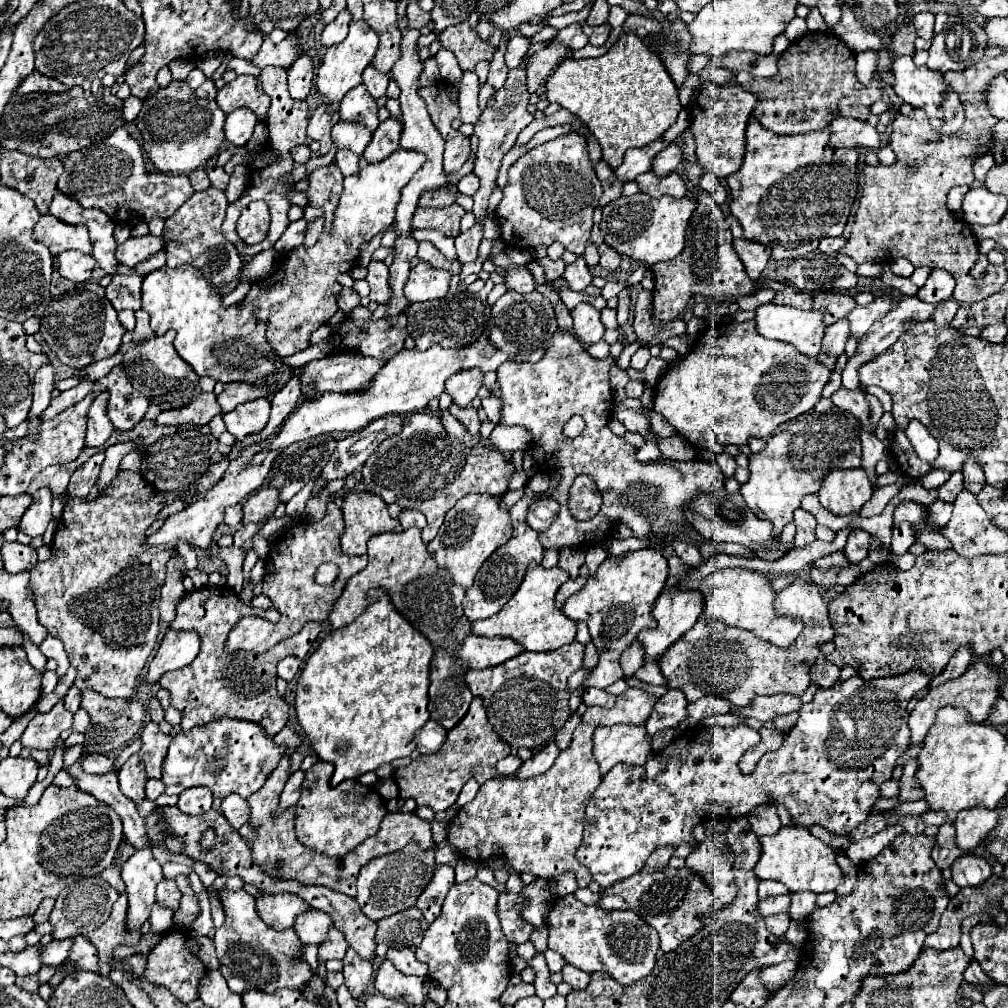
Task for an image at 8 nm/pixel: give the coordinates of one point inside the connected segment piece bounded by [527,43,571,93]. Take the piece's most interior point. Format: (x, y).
(541, 65)

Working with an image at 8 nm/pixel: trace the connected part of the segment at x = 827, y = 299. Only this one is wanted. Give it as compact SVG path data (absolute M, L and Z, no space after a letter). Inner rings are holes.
M821 293L817 297L813 297L813 309L823 309L825 311L825 325L831 325L843 317L847 317L847 313L851 313L857 307L857 303L853 301L853 297L841 295L841 293Z

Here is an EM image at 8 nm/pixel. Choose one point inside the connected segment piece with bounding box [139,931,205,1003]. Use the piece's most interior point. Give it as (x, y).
(171, 965)

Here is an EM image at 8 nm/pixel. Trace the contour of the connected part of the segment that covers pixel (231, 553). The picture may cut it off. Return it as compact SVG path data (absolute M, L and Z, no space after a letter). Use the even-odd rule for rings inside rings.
M229 547L219 549L217 553L223 563L227 565L227 585L233 587L235 593L241 593L243 589L243 561L245 561L245 549L241 547Z

